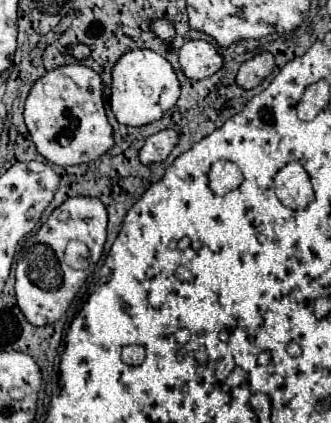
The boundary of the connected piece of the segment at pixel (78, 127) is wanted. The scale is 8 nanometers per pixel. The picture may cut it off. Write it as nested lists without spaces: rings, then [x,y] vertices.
[[[78,63],[48,71],[34,83],[26,99],[24,119],[38,153],[56,165],[96,161],[114,145],[112,125],[102,103],[102,79],[96,71]]]

